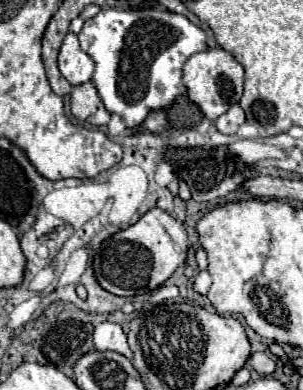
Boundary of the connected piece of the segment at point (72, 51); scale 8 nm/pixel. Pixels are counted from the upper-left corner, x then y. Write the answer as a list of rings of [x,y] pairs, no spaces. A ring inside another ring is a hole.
[[[69,32],[65,36],[61,52],[59,52],[59,70],[61,70],[63,78],[71,86],[89,82],[93,76],[93,68],[95,68],[95,64],[91,60],[91,56],[81,50],[77,34]]]

